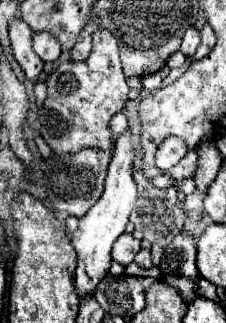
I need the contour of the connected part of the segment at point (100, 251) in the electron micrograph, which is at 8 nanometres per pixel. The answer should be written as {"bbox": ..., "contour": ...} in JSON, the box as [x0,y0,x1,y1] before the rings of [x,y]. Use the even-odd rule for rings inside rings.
{"bbox":[72,131,138,299],"contour":[[[124,131],[122,137],[116,141],[114,157],[108,167],[108,177],[106,177],[102,197],[80,219],[78,229],[72,233],[72,245],[78,249],[78,267],[74,273],[74,281],[76,281],[76,293],[80,299],[92,295],[92,291],[98,287],[98,283],[108,275],[108,269],[112,263],[112,245],[124,233],[128,217],[134,209],[138,191],[136,191],[136,183],[132,179],[132,161],[134,161],[134,151],[132,151],[132,143],[130,143],[130,131]]]}

